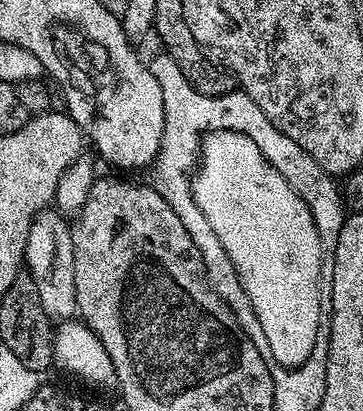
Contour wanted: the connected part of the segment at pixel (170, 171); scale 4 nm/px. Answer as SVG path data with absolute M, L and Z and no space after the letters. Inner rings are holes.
M157 53L153 59L149 58L147 65L150 73L154 73L154 77L158 81L158 89L162 89L162 105L164 106L162 141L160 142L160 151L156 154L154 160L157 179L155 182L158 184L160 196L172 206L174 213L178 213L182 225L186 225L186 233L190 233L190 237L196 248L199 249L200 257L204 261L204 273L208 282L222 297L222 301L226 301L226 305L230 305L230 309L236 314L236 320L240 322L242 329L250 337L250 341L254 341L258 353L262 353L264 359L271 360L270 345L266 345L266 333L262 333L262 325L258 325L254 305L250 305L250 297L246 297L246 293L242 289L242 281L238 277L226 249L222 249L222 243L218 241L214 229L210 229L210 221L206 221L206 213L202 213L202 209L198 209L198 205L192 196L192 185L188 176L194 167L194 143L192 147L192 139L197 138L196 140L199 140L202 133L210 131L241 131L242 134L250 137L250 141L254 141L254 145L258 145L262 157L266 157L266 161L270 161L270 165L274 165L274 169L278 169L278 173L282 173L282 177L286 177L290 189L294 189L294 193L298 193L298 197L302 197L302 201L306 201L306 205L314 217L314 225L318 229L318 237L322 245L320 294L324 297L330 297L334 293L334 249L338 245L338 233L342 233L342 225L346 218L346 204L341 188L338 186L337 180L328 175L326 169L322 169L322 165L318 165L318 161L314 161L314 157L310 157L310 153L306 153L306 149L302 149L302 145L298 145L298 141L290 141L290 137L286 137L286 133L279 131L268 120L266 113L262 113L262 109L258 109L256 102L250 96L245 95L243 91L237 89L225 95L203 95L198 93L192 88L190 81L186 81L186 77L182 77L182 69L178 69L178 65L174 65L171 57L163 53Z

